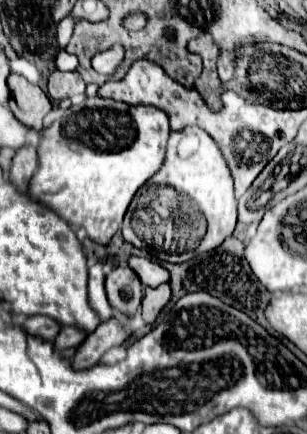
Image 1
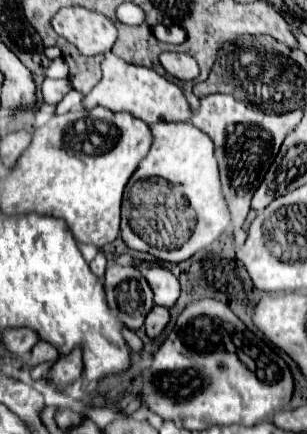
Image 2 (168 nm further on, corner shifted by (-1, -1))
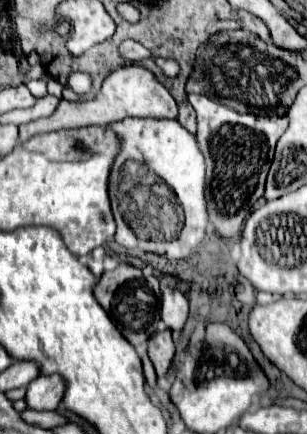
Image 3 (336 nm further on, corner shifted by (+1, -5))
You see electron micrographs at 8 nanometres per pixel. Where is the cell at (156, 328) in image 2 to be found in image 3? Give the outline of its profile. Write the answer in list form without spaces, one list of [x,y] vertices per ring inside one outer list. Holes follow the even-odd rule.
[[[162,329],[148,339],[148,355],[156,367],[156,375],[164,377],[174,357],[174,343],[172,343],[170,329]]]

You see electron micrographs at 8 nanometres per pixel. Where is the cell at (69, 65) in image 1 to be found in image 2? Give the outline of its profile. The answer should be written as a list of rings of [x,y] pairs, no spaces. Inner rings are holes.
[[[58,57],[50,63],[50,67],[46,69],[46,77],[50,77],[50,79],[66,79],[68,77],[68,65],[62,61],[62,57]]]

